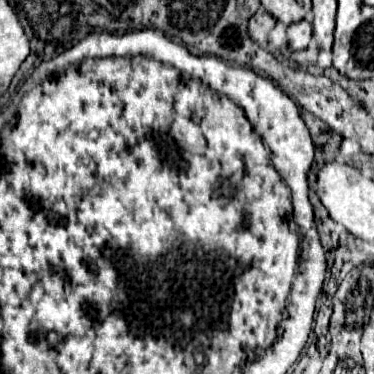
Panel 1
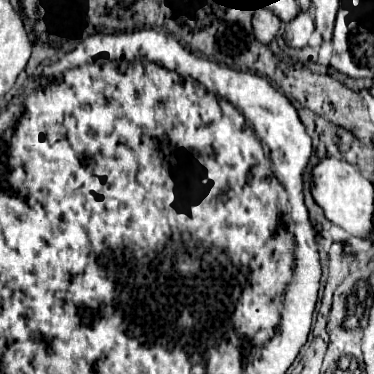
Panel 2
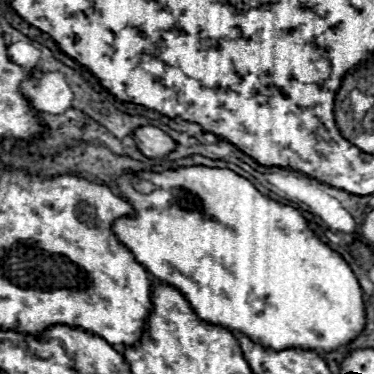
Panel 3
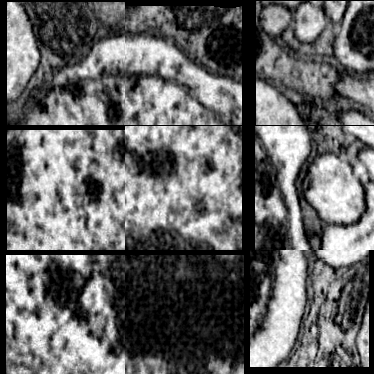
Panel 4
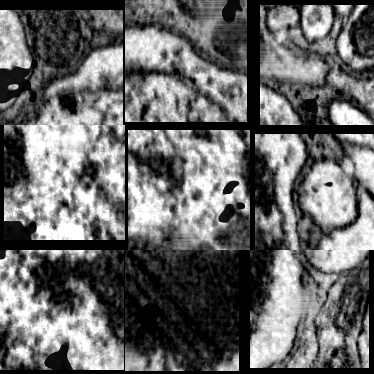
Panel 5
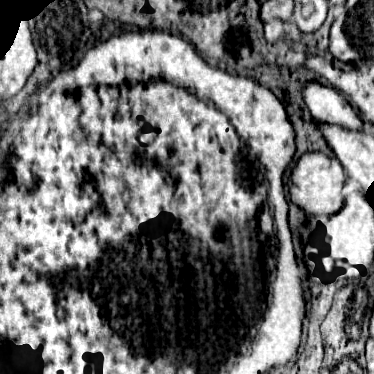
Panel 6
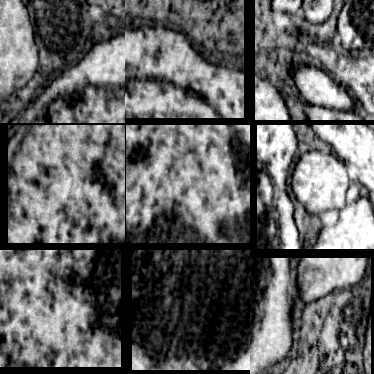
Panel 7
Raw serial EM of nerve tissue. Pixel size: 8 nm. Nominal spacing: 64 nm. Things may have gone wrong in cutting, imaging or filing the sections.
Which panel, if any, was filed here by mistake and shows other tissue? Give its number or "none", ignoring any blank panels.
3

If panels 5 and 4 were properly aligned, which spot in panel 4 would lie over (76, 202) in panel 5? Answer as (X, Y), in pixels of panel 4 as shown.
(78, 216)

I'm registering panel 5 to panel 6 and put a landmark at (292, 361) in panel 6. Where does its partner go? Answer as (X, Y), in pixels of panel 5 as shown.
(286, 355)

